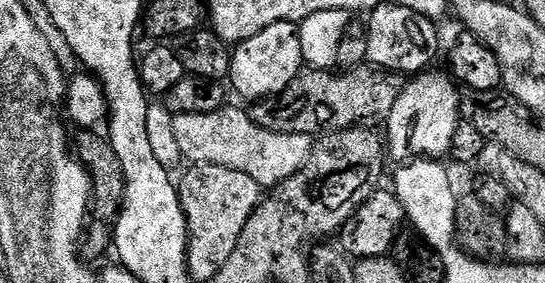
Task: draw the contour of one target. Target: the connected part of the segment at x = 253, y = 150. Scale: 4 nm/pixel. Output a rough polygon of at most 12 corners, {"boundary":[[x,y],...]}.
{"boundary":[[247,109],[177,114],[181,159],[275,188],[311,134],[262,128]]}

